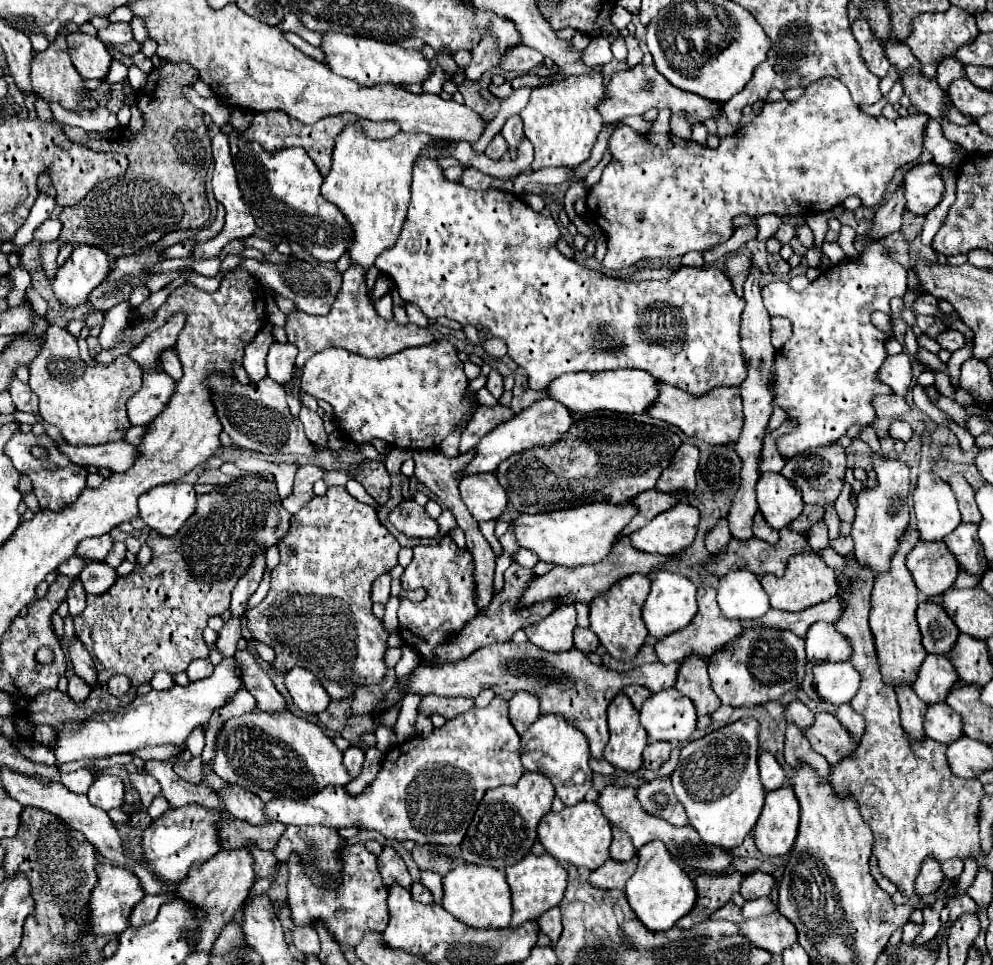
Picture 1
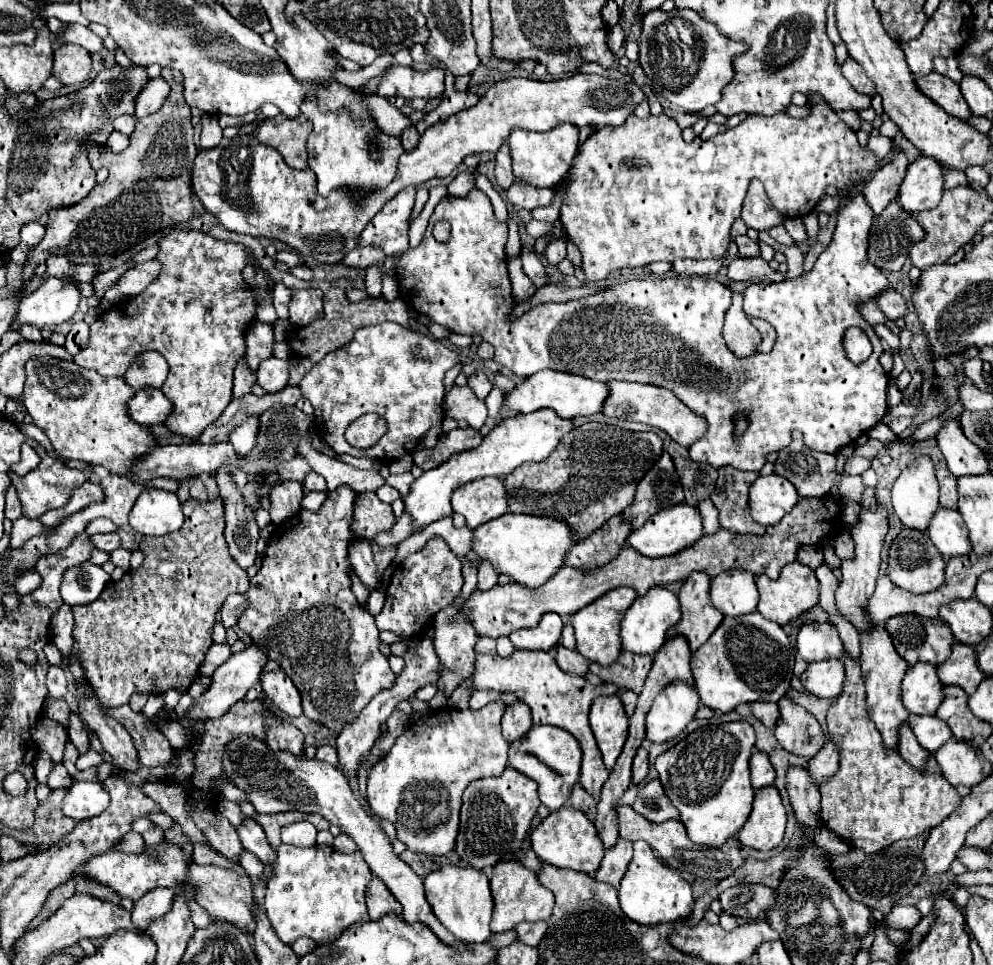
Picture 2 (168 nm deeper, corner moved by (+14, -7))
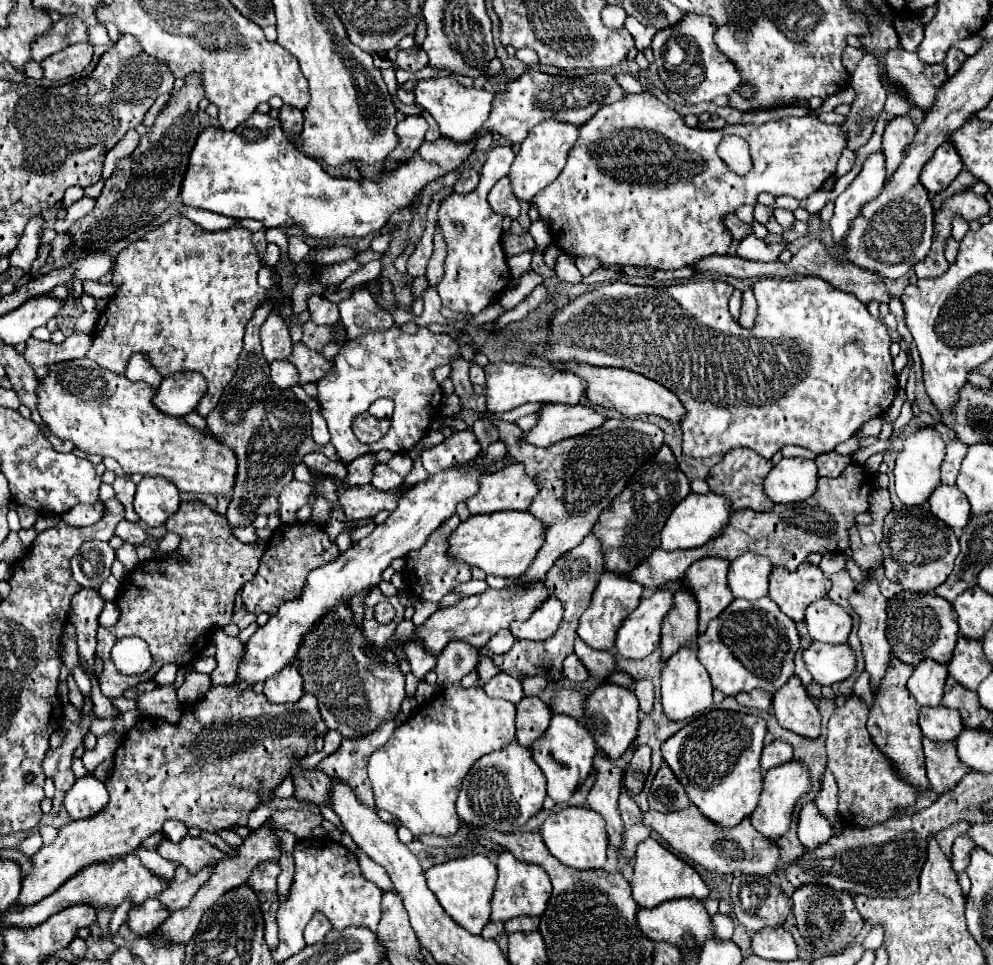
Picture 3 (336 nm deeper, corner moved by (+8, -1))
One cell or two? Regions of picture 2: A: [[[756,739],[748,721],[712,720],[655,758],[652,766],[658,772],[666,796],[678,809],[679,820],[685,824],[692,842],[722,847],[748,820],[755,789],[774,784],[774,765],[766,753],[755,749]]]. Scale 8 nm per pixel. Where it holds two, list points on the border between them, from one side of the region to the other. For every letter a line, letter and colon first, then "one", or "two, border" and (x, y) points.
A: two, border (754, 748), (748, 761), (750, 783), (754, 789)

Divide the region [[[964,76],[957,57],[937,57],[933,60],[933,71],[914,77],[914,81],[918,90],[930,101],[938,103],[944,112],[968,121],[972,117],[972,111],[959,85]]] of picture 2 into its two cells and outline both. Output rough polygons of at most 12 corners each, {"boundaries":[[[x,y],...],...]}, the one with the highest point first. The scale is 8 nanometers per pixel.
{"boundaries":[[[937,57],[933,71],[961,82],[965,76],[957,57]],[[932,71],[914,77],[918,90],[944,112],[968,121],[959,83]]]}

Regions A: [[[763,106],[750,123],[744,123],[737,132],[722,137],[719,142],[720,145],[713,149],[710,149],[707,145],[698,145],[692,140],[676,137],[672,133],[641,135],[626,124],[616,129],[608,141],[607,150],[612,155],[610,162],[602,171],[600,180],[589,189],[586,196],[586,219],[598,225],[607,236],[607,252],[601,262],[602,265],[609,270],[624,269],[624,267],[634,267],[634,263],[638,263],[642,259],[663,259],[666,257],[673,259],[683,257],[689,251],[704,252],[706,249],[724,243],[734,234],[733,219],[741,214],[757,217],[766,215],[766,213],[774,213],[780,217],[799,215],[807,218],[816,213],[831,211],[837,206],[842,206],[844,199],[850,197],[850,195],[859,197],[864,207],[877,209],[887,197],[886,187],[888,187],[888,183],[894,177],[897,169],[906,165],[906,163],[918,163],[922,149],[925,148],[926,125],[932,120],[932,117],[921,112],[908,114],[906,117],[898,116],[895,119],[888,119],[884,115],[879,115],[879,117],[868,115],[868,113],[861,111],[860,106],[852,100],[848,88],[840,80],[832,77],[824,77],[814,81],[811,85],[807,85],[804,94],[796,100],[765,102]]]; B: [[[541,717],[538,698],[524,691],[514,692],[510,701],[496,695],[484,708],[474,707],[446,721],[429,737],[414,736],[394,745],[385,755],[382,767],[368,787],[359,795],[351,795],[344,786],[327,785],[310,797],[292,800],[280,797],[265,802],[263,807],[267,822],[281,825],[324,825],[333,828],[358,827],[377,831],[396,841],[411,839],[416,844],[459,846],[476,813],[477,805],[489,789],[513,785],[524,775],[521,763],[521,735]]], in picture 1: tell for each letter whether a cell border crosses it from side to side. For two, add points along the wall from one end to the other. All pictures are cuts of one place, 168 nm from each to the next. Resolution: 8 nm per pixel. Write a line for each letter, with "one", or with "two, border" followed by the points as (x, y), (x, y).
A: one
B: two, border (508, 701), (509, 720), (520, 736)

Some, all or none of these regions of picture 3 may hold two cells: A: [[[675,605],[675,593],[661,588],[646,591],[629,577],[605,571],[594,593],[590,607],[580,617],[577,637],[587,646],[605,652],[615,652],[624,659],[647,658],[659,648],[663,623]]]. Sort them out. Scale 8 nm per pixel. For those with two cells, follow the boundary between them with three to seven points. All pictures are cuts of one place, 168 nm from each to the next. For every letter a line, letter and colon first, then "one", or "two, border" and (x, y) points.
A: two, border (646, 591), (617, 629), (614, 651)

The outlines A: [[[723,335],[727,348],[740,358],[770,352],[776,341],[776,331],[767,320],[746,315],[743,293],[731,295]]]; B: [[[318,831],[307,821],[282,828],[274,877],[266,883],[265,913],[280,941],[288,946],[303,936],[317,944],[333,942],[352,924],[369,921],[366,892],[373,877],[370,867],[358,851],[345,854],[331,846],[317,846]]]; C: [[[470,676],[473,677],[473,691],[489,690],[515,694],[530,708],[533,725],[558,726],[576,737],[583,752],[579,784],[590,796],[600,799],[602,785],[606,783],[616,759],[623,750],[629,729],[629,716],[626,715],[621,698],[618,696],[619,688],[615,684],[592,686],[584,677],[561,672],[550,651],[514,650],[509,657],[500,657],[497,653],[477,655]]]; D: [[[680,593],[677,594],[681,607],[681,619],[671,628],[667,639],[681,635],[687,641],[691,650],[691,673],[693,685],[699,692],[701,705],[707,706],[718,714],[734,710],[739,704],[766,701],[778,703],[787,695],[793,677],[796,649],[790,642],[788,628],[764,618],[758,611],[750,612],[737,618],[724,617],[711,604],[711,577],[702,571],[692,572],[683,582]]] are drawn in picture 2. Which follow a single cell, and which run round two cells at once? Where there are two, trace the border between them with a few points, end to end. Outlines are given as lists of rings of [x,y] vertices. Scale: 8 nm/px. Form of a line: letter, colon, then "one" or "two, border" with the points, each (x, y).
A: two, border (748, 316), (749, 321), (760, 335), (760, 340), (756, 345), (757, 352)
B: two, border (280, 843), (296, 846), (316, 845)
C: two, border (617, 694), (598, 696), (589, 706), (588, 713), (591, 732), (603, 764), (609, 771)
D: two, border (724, 617), (709, 638), (691, 652)

